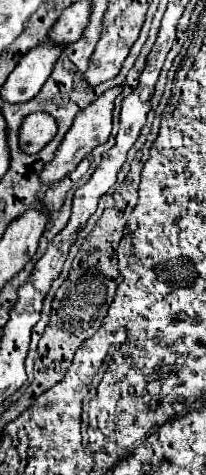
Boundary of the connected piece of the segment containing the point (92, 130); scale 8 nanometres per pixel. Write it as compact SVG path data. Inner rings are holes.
M122 85L112 87L112 89L104 91L94 103L90 103L88 107L84 107L84 109L76 115L76 119L74 119L70 131L66 133L62 145L60 145L58 151L56 151L54 161L48 163L48 167L44 167L44 175L40 175L40 179L42 179L44 185L50 187L50 185L58 183L64 175L72 173L72 171L76 169L76 165L78 165L94 147L98 147L98 145L102 145L102 143L108 141L110 131L112 131L112 109L114 109L114 99L116 99L120 93L122 93Z

